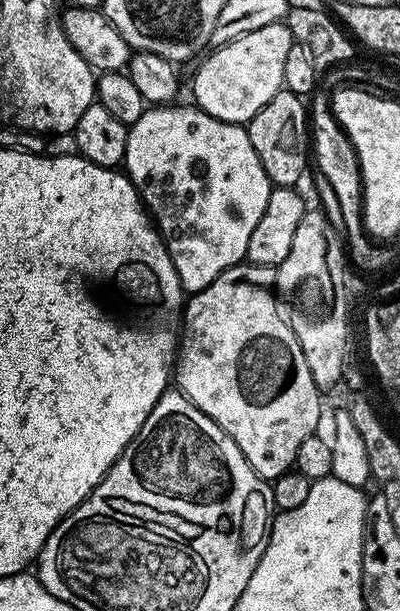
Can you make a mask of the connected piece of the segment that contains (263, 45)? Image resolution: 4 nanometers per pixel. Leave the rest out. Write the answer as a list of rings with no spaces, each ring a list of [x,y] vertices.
[[[282,22],[251,30],[251,34],[243,34],[230,44],[214,47],[200,61],[202,64],[193,76],[196,107],[223,122],[248,125],[249,120],[255,118],[255,114],[259,114],[277,92],[282,91],[283,65],[287,63],[287,50],[291,50],[293,43],[288,23]]]

